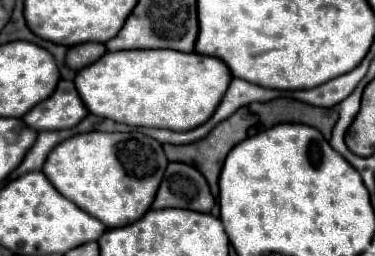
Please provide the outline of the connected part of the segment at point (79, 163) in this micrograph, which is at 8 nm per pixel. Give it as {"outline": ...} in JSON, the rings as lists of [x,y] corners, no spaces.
{"outline":[[[87,132],[55,146],[43,172],[81,210],[101,220],[107,228],[121,228],[137,222],[151,208],[167,164],[163,146],[141,132]]]}

